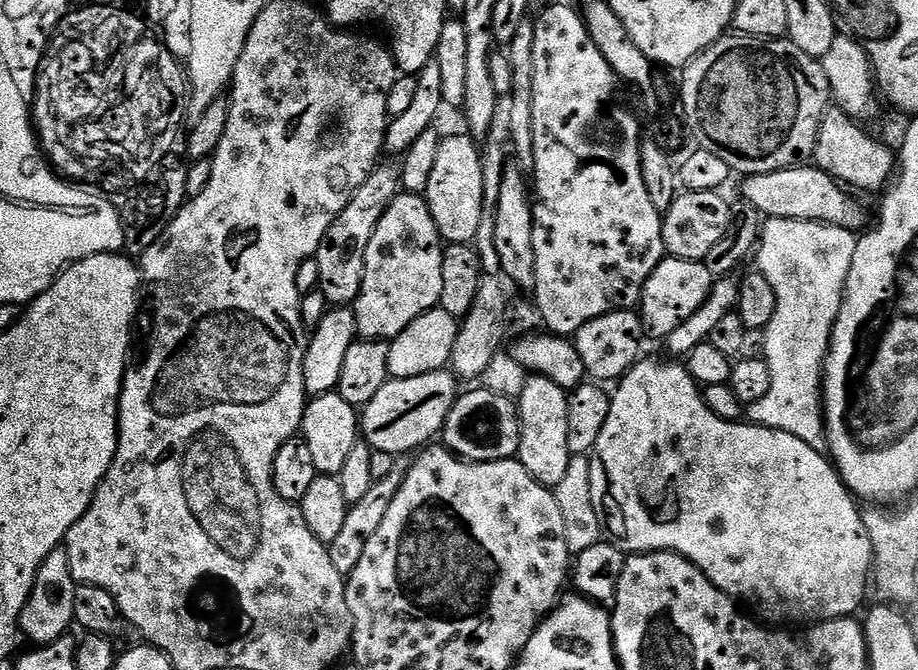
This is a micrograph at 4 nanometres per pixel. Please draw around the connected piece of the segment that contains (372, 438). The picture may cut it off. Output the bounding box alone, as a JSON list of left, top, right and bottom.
[360,370,458,458]

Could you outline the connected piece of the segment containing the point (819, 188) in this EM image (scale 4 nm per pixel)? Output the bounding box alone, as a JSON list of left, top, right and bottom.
[743,167,865,233]

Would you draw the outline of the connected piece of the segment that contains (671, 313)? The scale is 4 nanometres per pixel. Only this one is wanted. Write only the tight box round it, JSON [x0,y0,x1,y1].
[638,255,714,342]

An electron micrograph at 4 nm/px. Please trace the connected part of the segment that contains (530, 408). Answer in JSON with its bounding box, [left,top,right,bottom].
[518,375,573,488]

